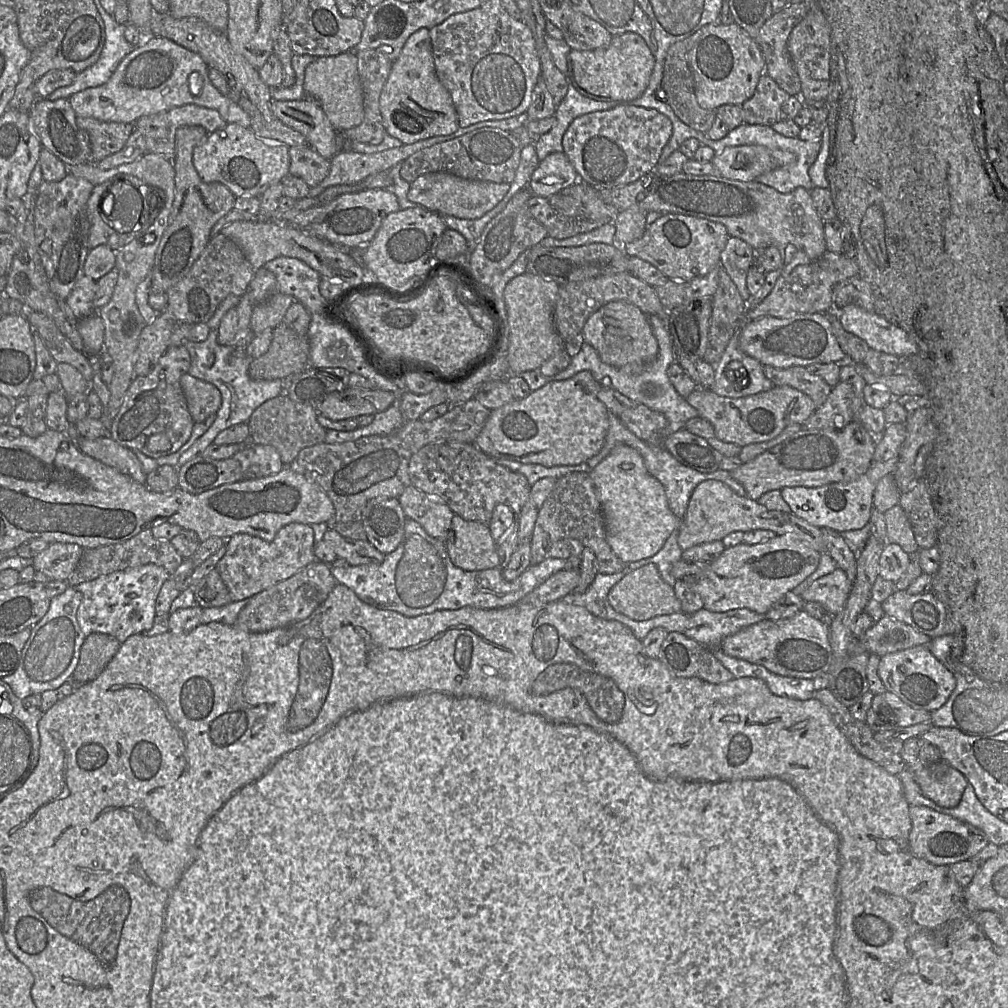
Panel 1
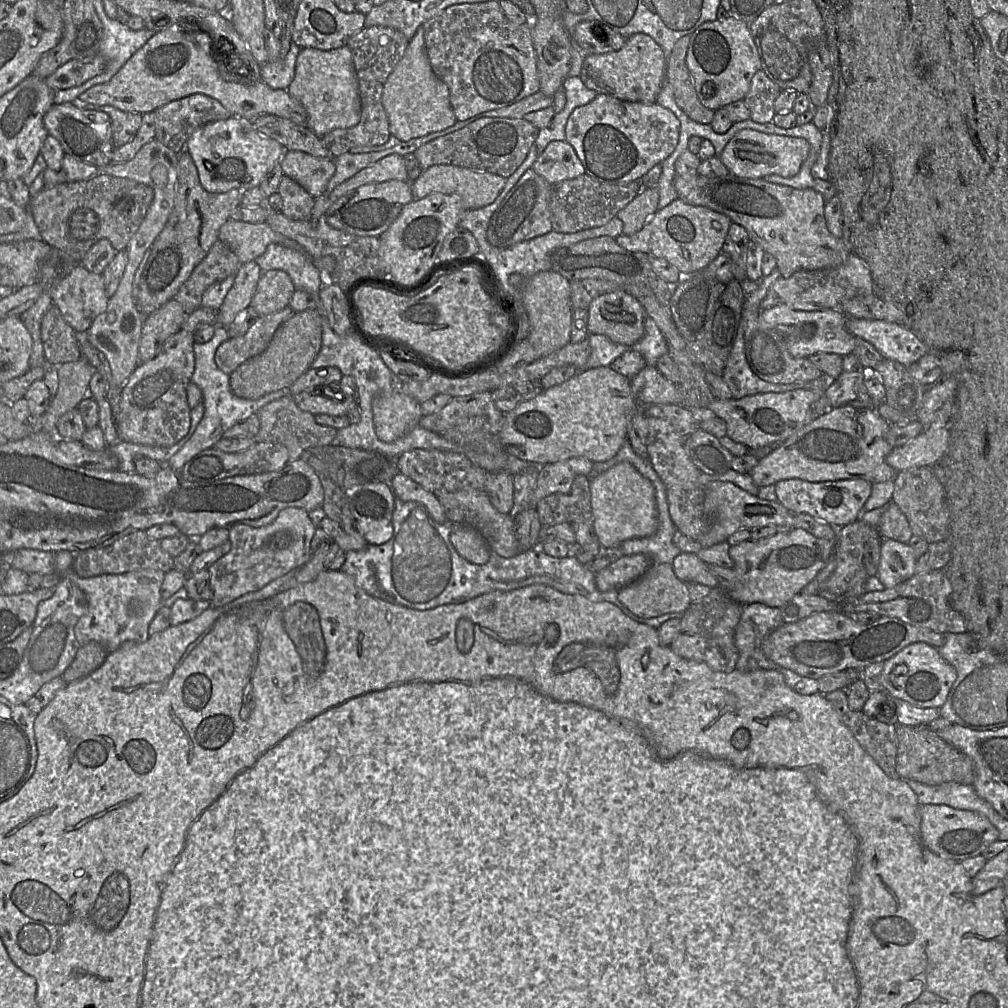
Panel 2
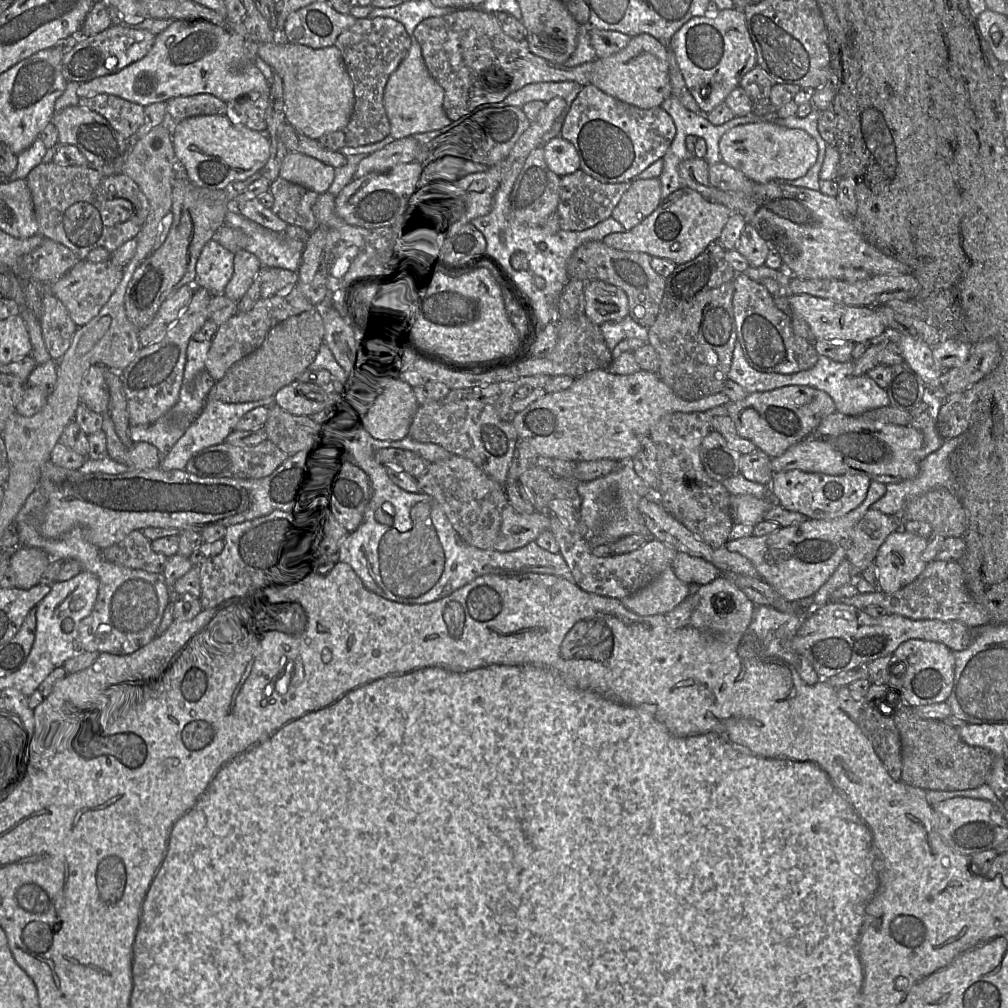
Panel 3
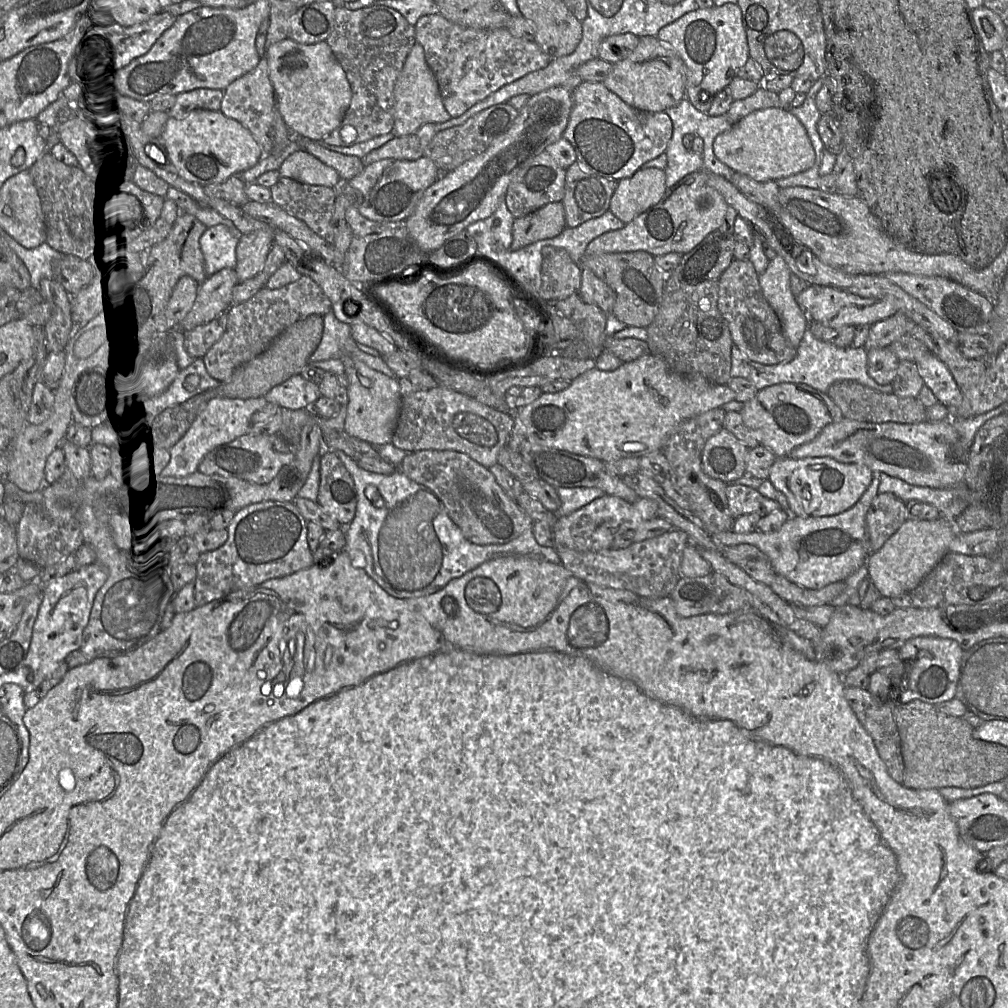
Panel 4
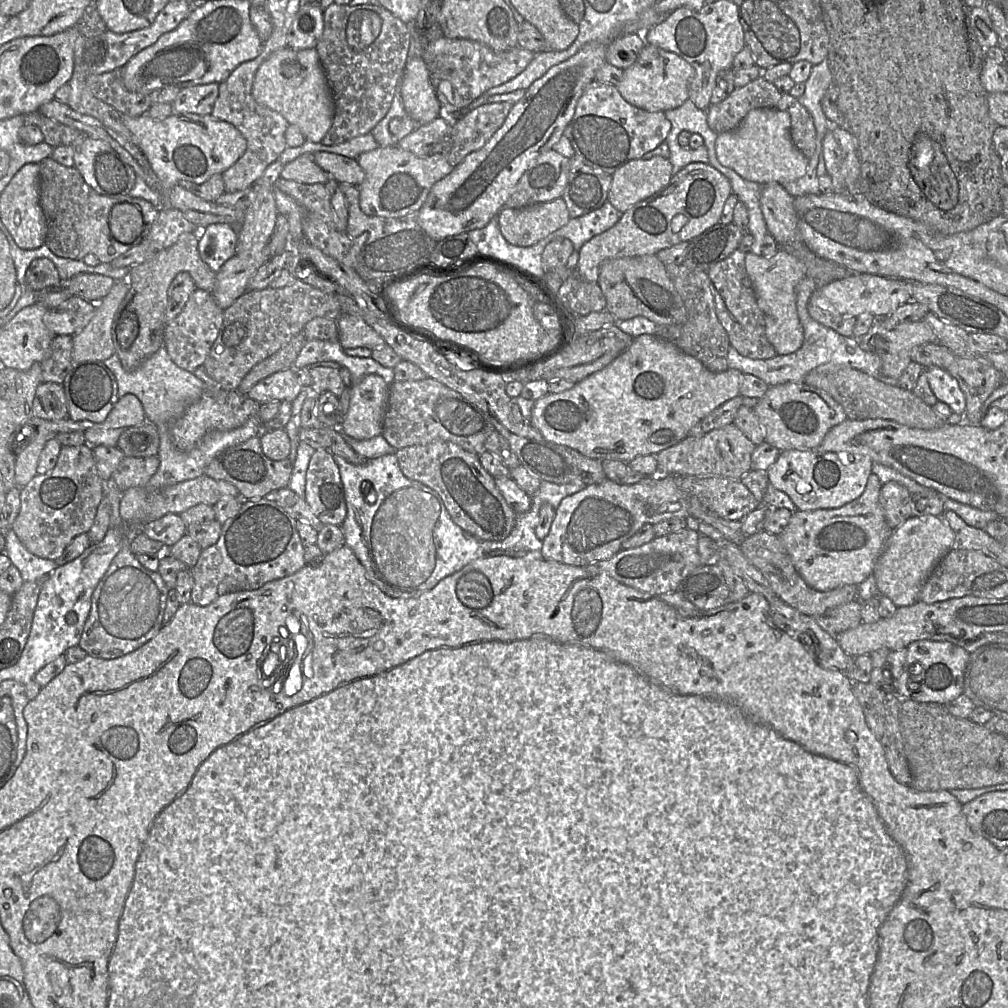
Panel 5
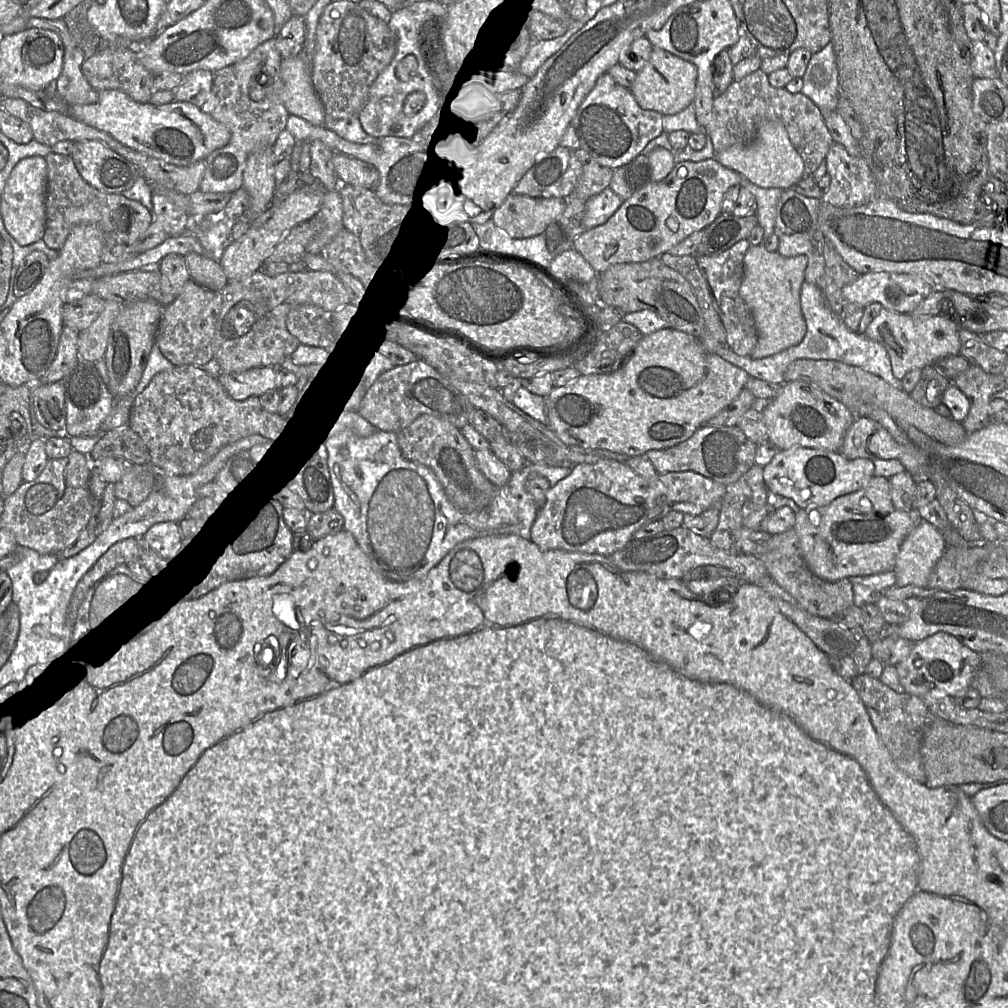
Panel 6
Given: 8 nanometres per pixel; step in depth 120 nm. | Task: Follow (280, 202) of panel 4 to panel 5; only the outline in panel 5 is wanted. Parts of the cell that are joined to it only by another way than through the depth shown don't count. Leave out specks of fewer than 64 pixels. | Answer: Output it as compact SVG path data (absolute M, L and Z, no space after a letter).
M279 178L273 187L281 190L303 207L304 217L302 220L302 228L305 239L326 255L356 270L357 257L368 238L368 233L363 232L358 237L352 238L347 232L340 232L336 229L333 221L333 209L331 207L330 196L325 188L325 184L305 184Z

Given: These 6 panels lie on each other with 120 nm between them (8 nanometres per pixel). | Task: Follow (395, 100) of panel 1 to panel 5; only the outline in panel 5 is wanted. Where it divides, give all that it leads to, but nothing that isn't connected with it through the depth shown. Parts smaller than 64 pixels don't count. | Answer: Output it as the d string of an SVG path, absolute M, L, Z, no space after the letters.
M422 56L408 58L401 96L407 114L419 125L428 124L440 116L441 105Z

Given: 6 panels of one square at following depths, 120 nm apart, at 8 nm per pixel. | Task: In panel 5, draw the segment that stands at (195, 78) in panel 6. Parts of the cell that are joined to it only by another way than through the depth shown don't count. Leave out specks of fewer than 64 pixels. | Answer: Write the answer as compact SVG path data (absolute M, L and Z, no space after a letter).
M215 82L182 88L173 102L174 112L211 114L218 94L219 83Z

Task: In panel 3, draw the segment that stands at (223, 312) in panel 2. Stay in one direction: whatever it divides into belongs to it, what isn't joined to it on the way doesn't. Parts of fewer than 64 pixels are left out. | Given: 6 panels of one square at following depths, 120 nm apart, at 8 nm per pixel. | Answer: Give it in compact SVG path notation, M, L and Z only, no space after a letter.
M246 249L236 252L234 256L234 273L225 288L224 294L229 299L239 302L261 268L261 262L255 254Z

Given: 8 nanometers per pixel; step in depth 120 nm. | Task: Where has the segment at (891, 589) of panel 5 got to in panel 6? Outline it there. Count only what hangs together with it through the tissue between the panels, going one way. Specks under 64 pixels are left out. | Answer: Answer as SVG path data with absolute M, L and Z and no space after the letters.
M922 520L903 541L893 569L896 586L928 587L930 575L947 544L943 533Z

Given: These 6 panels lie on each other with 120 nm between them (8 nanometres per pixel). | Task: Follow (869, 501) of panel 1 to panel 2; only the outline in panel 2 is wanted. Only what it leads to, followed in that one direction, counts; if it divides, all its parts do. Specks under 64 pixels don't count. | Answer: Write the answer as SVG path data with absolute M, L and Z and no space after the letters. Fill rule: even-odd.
M930 427L905 445L893 450L886 462L897 472L911 468L931 467L946 453L949 446L949 427ZM801 479L781 480L775 485L777 502L790 513L808 514L816 520L840 528L860 519L862 509L871 495L872 483L863 479L826 481L820 483Z

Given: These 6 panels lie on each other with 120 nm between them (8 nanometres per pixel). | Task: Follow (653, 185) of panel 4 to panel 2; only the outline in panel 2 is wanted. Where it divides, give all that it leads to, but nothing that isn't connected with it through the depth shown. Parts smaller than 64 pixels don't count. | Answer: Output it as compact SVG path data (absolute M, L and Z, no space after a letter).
M645 186L615 217L623 224L622 234L632 235L640 231L658 210L657 186Z

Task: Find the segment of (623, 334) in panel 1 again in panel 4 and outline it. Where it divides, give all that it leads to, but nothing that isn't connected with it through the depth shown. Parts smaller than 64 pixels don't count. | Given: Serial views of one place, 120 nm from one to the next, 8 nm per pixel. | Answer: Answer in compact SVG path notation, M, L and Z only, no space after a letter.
M581 268L581 299L599 307L606 314L611 314L616 294L604 281L598 278L589 268Z

